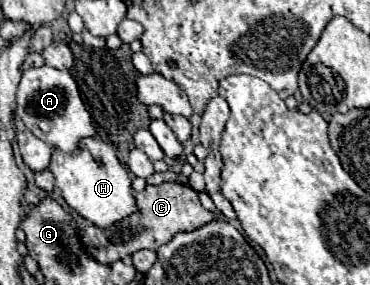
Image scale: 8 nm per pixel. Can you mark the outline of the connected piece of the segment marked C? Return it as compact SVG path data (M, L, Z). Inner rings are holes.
M178 183L146 185L146 189L140 193L134 193L134 197L140 207L140 213L112 225L110 229L98 229L84 219L78 221L82 247L98 263L112 265L114 261L120 261L122 257L132 255L140 249L158 249L160 245L168 243L172 239L172 235L176 235L180 231L194 231L202 225L218 219L216 213L202 207L198 193L188 185L178 185Z

